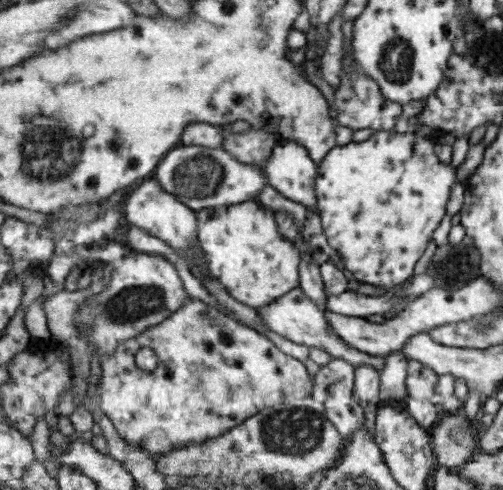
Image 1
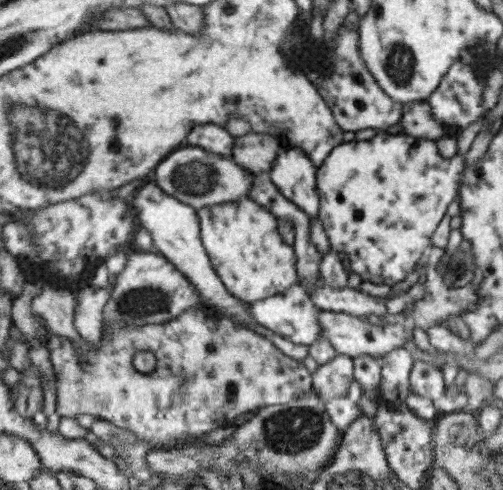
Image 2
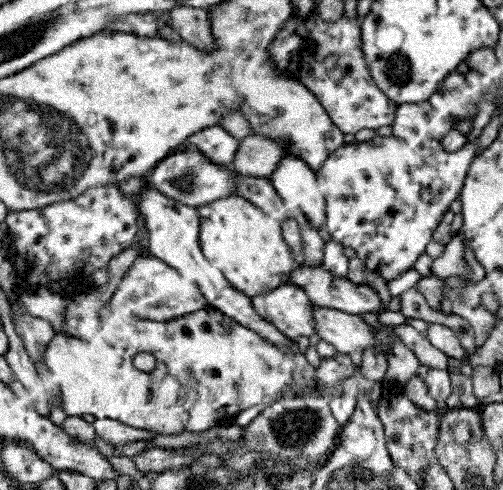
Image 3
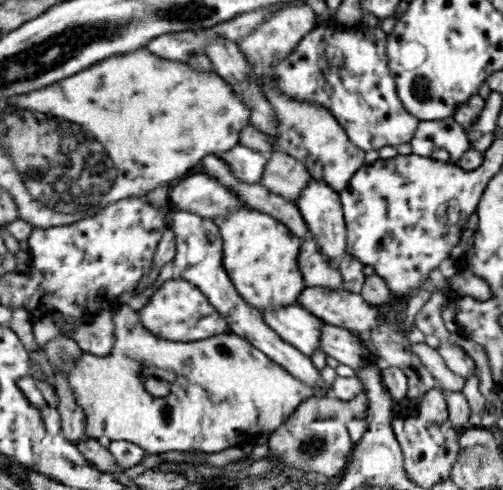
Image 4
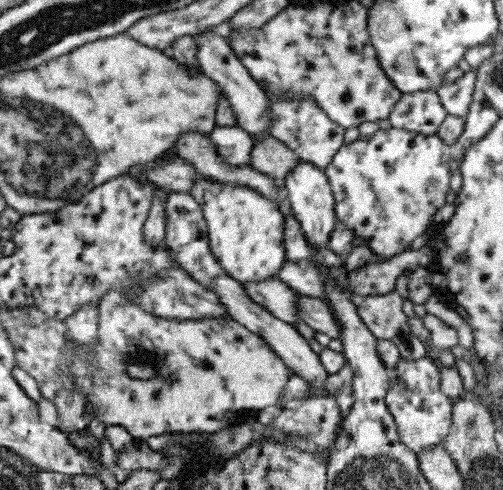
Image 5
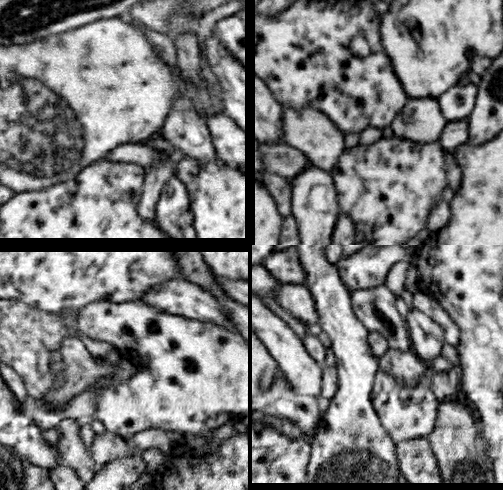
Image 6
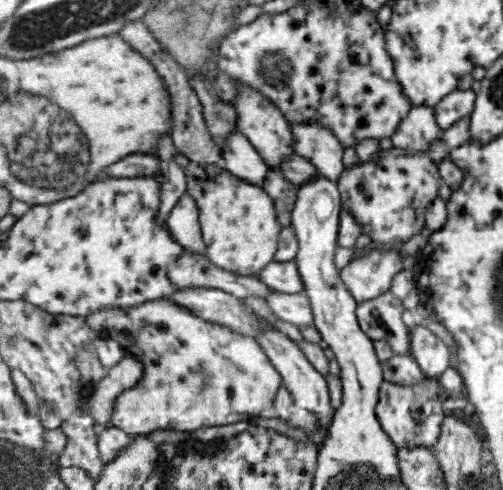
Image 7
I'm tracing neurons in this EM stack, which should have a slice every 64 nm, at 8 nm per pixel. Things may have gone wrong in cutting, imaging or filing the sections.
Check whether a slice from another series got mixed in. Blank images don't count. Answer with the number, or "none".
none

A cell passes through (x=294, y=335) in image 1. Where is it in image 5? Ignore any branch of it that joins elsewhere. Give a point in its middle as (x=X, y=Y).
(x=280, y=298)

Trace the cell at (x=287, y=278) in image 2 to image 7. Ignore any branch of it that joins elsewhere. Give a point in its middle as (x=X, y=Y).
(x=240, y=221)

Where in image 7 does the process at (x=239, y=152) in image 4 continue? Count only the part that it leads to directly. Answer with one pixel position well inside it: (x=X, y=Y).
(x=241, y=157)

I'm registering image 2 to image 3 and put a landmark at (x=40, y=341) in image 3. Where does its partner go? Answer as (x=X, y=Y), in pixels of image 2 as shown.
(x=43, y=339)

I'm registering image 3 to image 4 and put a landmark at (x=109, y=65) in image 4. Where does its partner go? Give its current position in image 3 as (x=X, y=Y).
(x=88, y=47)

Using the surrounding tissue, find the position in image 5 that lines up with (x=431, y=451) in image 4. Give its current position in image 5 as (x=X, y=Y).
(x=423, y=423)

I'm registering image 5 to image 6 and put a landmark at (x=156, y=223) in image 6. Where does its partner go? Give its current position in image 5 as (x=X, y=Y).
(x=169, y=239)

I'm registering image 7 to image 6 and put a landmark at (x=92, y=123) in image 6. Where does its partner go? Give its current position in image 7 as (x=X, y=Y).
(x=101, y=137)

